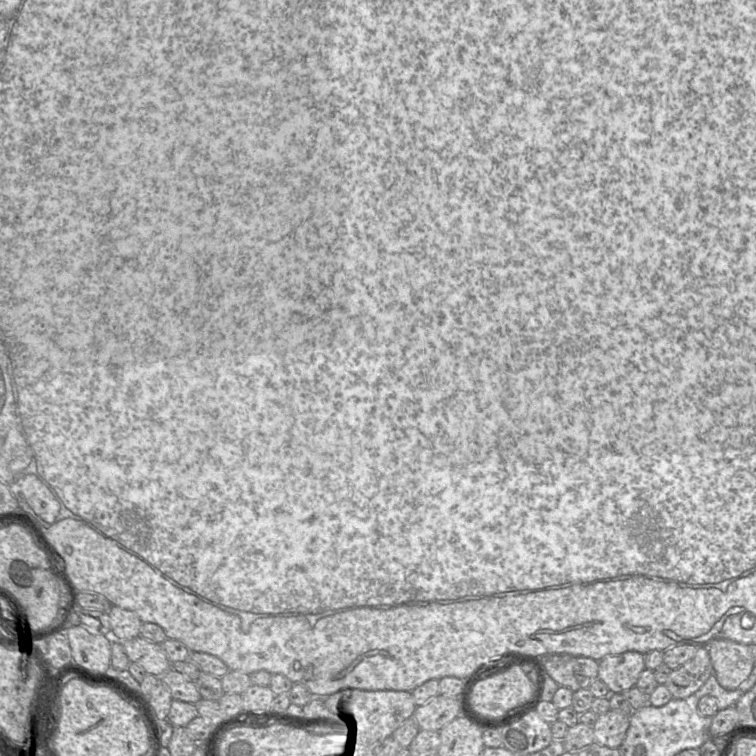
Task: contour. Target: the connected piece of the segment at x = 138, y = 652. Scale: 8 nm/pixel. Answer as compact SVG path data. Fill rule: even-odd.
M141 636L121 642L130 662L140 665L147 674L162 677L172 668L161 644L153 643Z

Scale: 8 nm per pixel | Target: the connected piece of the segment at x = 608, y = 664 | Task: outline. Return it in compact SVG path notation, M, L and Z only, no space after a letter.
M639 652L608 655L598 661L598 679L611 693L623 693L636 685L645 668L644 655Z

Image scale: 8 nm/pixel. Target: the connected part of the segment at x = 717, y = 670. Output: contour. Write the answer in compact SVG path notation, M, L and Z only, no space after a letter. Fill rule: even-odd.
M715 639L705 645L718 683L725 689L737 689L752 672L755 651L746 644Z

